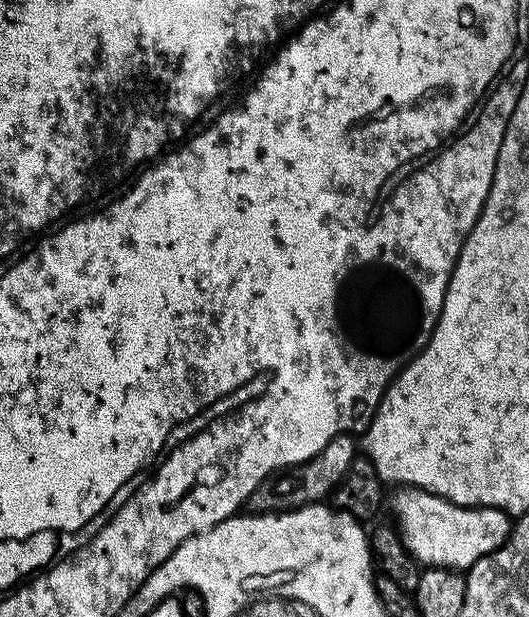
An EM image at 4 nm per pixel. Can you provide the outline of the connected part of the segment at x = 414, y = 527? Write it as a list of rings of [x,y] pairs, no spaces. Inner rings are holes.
[[[400,486],[395,490],[397,492],[392,496],[392,512],[396,515],[394,524],[407,555],[417,565],[463,569],[465,565],[470,566],[478,562],[495,548],[501,548],[512,531],[513,521],[501,508],[465,507],[463,503],[452,502],[447,505],[448,512],[440,516],[436,508],[412,508],[412,500],[425,499],[426,493],[423,488]],[[424,520],[429,520],[432,525],[428,525]]]

